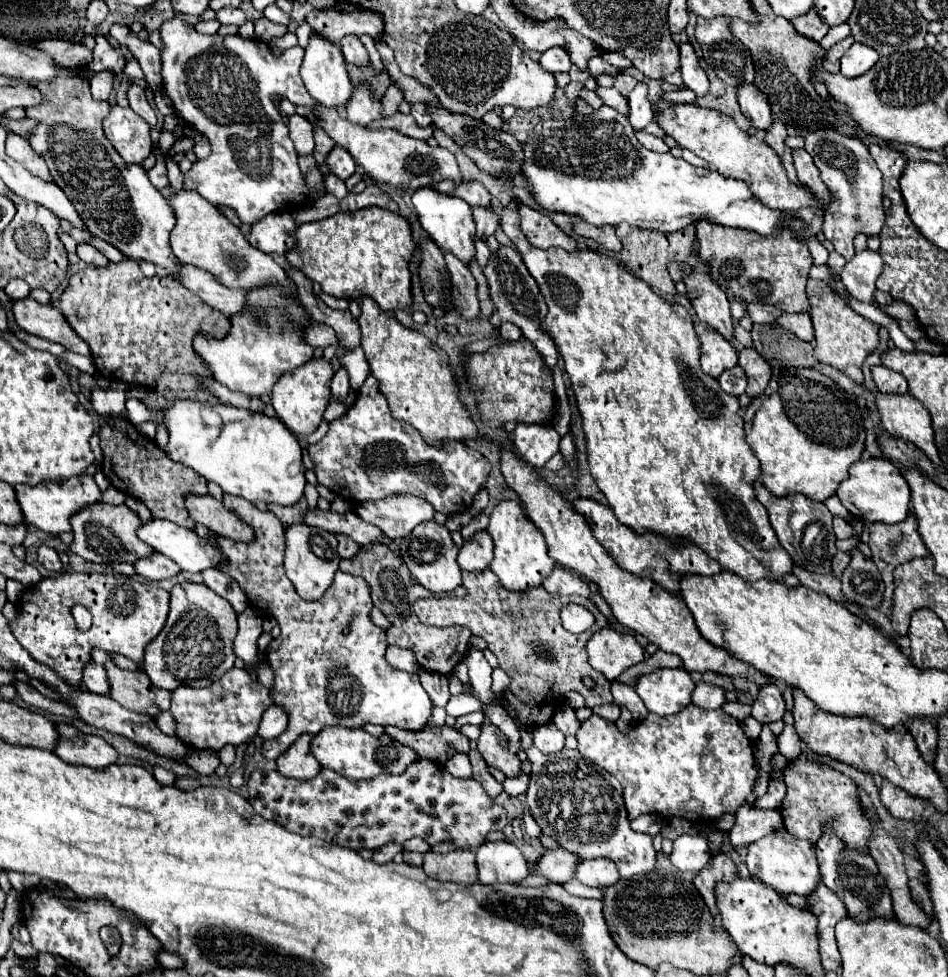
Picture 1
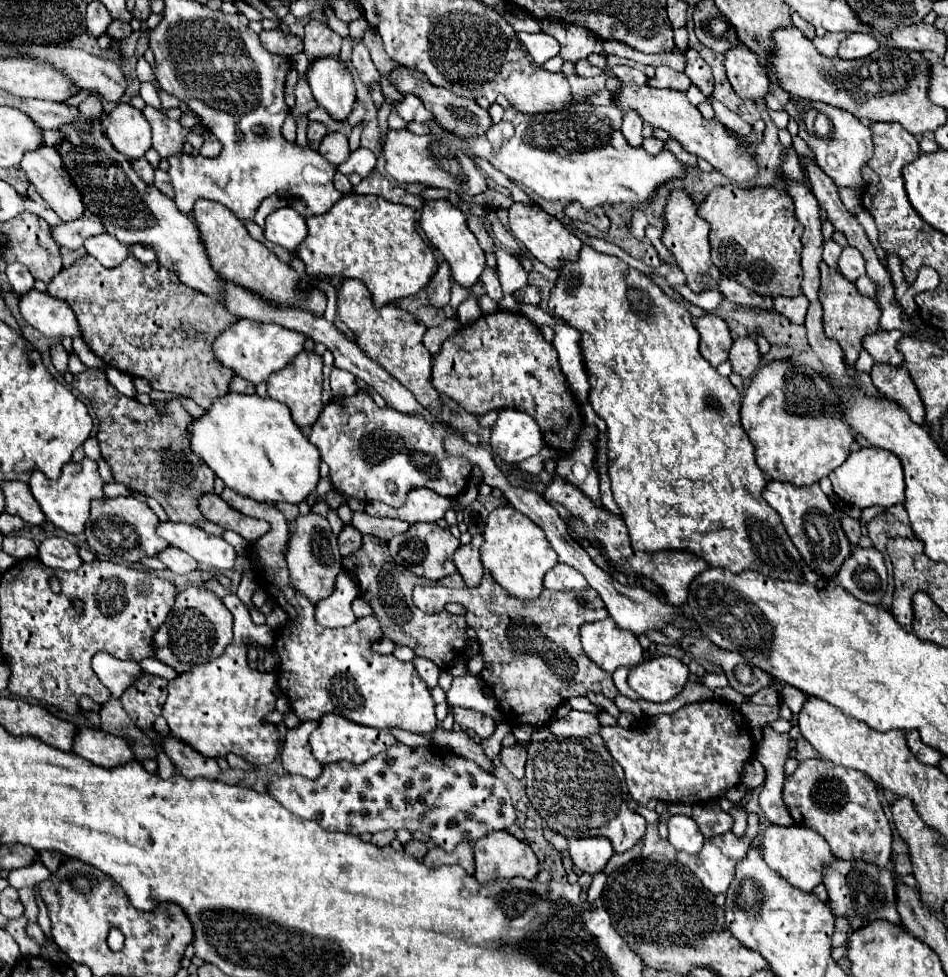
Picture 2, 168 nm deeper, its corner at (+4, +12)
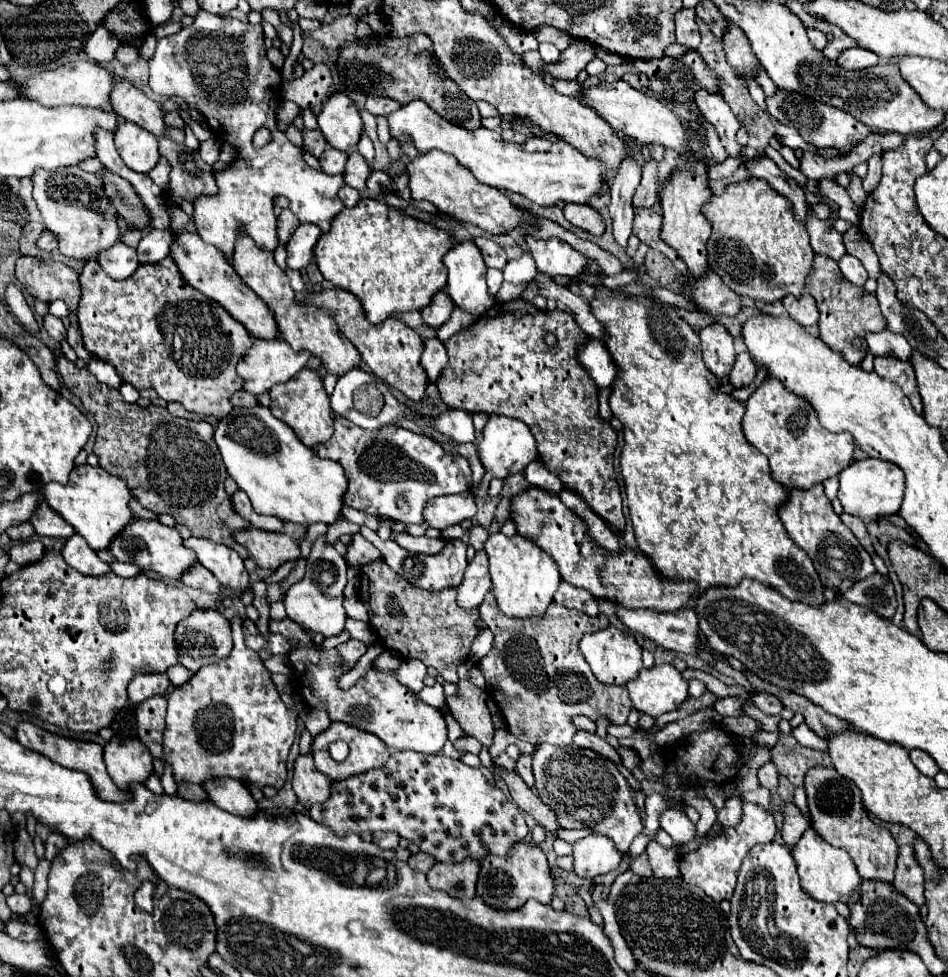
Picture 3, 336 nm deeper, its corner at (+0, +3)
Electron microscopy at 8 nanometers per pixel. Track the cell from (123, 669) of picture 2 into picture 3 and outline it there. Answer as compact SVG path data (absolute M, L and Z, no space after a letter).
M137 674L127 688L127 696L131 704L141 704L155 694L167 694L167 690L169 680L165 674Z

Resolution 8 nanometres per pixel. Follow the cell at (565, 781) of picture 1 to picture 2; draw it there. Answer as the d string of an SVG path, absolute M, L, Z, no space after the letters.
M589 737L531 741L525 777L531 805L553 831L567 839L605 835L617 853L625 853L645 835L645 819L627 807L629 791L621 765L603 745L591 743Z

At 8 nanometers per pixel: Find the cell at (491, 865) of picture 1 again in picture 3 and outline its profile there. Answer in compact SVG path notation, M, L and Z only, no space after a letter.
M517 842L505 856L487 854L481 862L479 882L477 882L477 896L481 896L489 906L501 910L513 910L523 906L529 898L539 900L541 904L549 904L553 896L553 878L549 872L549 864L545 854L527 842Z

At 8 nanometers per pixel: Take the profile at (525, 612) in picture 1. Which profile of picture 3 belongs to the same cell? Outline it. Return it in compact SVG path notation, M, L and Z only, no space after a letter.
M489 592L479 606L481 620L489 626L489 630L495 634L493 648L487 656L483 656L477 664L481 674L487 680L487 694L493 698L493 702L501 708L503 718L507 720L507 728L513 736L519 740L531 742L531 744L555 744L555 746L569 746L573 742L573 734L577 732L575 726L571 726L573 714L585 714L591 720L597 720L599 716L609 716L613 724L625 724L631 704L629 704L629 692L625 686L613 686L613 684L601 684L593 672L589 672L589 664L585 664L585 658L579 650L579 640L587 632L597 632L609 626L609 618L605 614L599 616L585 616L583 612L569 610L561 604L549 604L545 616L533 616L529 620L513 620L511 616L505 616L497 608L497 600L493 600L493 592Z

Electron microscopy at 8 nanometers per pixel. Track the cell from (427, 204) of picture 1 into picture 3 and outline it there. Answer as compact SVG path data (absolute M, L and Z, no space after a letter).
M463 240L453 246L445 254L443 264L449 270L447 292L455 306L473 316L481 316L493 306L493 298L487 294L485 284L487 266L473 240Z

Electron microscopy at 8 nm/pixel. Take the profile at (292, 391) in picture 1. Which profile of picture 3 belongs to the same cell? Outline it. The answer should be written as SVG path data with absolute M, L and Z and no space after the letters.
M303 368L301 372L297 372L297 376L293 376L293 380L285 382L285 384L277 384L269 390L271 394L271 410L273 414L287 422L295 434L299 436L299 440L313 448L325 440L331 438L333 434L333 420L331 420L331 404L329 404L329 396L323 388L323 380L319 376L317 370L311 368Z

